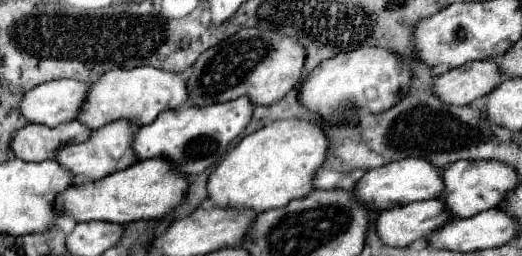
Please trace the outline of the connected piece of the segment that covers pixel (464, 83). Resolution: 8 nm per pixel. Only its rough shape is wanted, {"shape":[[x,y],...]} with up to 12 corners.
{"shape":[[474,61],[434,79],[446,105],[468,105],[502,79],[494,61]]}

